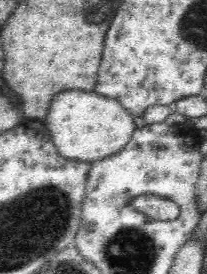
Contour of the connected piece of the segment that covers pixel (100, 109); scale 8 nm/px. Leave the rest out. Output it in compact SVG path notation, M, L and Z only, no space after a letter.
M63 92L50 102L47 114L41 120L51 136L59 157L75 164L91 164L119 153L132 138L136 126L133 117L115 100L98 94Z

